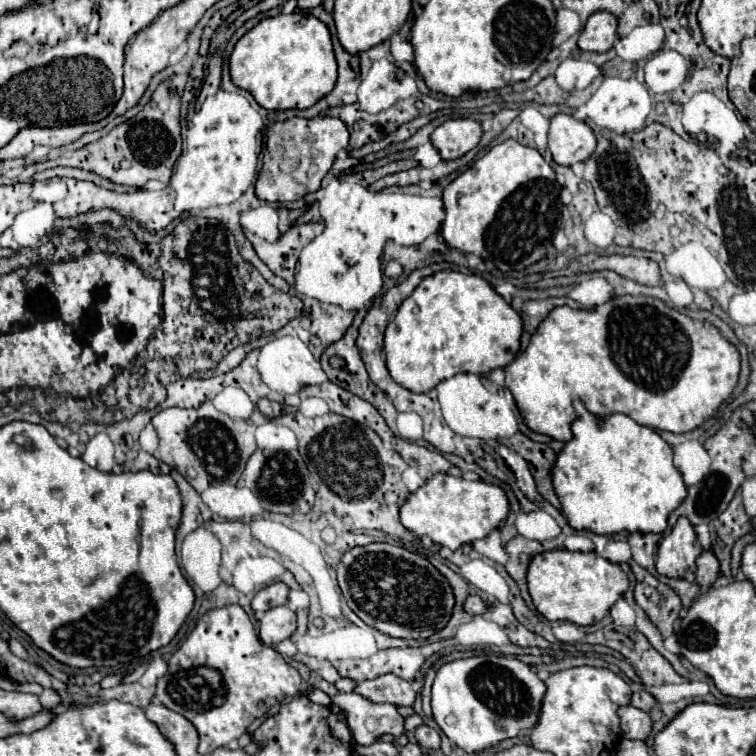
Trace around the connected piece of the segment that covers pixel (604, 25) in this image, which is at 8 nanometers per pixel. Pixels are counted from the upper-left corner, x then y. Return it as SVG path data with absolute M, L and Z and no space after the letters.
M596 12L588 18L580 38L578 48L588 52L608 52L616 40L618 22L608 12Z

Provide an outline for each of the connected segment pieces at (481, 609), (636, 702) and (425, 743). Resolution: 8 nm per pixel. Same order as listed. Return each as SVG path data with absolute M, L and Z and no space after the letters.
M468 596L468 600L464 602L464 610L466 610L470 616L484 614L484 612L486 612L486 604L482 602L480 596Z
M636 692L634 696L632 696L632 706L636 706L636 708L640 708L640 710L644 710L644 712L650 712L654 706L656 706L656 700L648 694L648 692Z
M420 726L416 732L414 732L414 736L416 736L416 740L418 740L418 744L422 746L422 748L426 748L426 750L438 750L440 748L440 736L438 736L438 732L434 730L434 728L430 728L430 726Z

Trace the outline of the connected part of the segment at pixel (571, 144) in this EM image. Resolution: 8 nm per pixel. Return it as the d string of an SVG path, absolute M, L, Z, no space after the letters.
M556 114L550 118L548 150L556 164L572 166L594 154L596 138L586 122L580 122L570 114Z

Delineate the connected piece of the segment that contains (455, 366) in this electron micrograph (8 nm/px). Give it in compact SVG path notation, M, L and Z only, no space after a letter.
M442 270L424 278L416 290L400 304L398 314L386 326L384 354L386 368L394 382L410 392L430 392L440 380L452 378L458 372L488 374L494 368L508 366L520 350L520 314L494 292L494 288L476 274L462 274L454 270Z

